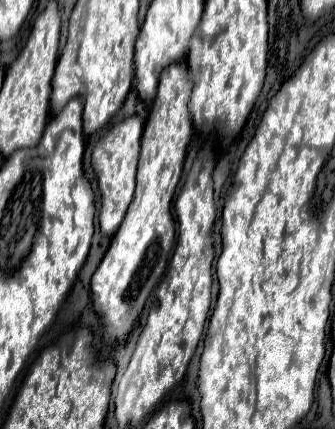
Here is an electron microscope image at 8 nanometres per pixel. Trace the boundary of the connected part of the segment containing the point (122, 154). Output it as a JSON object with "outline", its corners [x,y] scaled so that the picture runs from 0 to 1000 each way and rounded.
{"outline":[[[385,270],[367,284],[343,289],[290,336],[272,364],[278,396],[290,406],[296,448],[301,448],[301,499],[296,499],[296,527],[307,550],[337,550],[355,531],[355,517],[367,513],[391,462],[403,443],[403,396],[415,373],[415,326],[427,308],[427,280],[415,270]]]}

